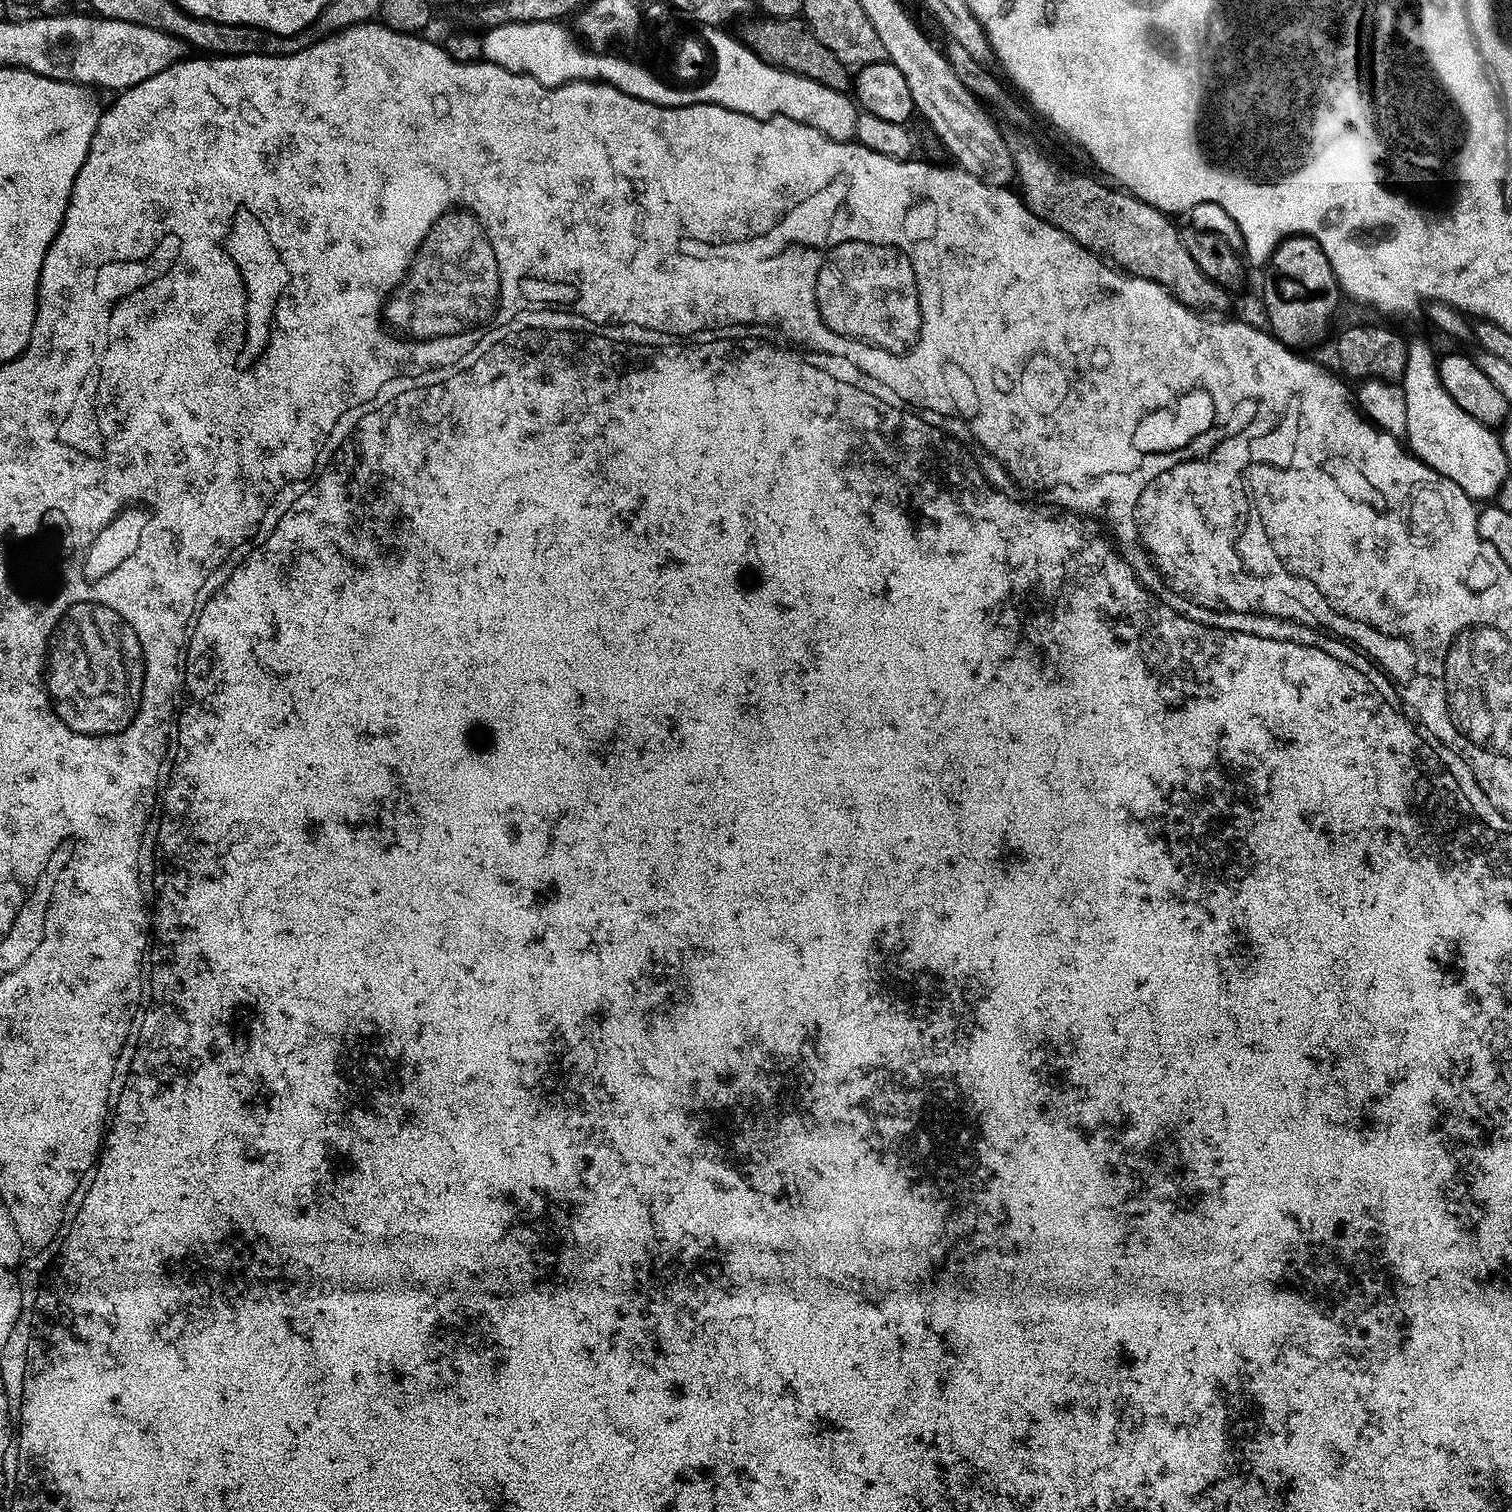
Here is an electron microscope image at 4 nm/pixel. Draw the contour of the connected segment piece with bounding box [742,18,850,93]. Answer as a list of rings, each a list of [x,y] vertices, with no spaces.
[[[761,18],[744,28],[742,42],[759,58],[775,68],[798,74],[802,78],[810,78],[810,82],[818,82],[822,86],[830,86],[830,90],[847,93],[850,88],[850,72],[822,42],[808,29],[803,19],[771,19]]]

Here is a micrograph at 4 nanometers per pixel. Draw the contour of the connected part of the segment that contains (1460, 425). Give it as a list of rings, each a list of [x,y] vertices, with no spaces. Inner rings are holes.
[[[1414,339],[1409,343],[1402,381],[1407,413],[1407,447],[1426,466],[1462,486],[1473,502],[1491,501],[1510,476],[1510,465],[1506,462],[1499,435],[1489,425],[1479,424],[1466,414],[1466,410],[1457,408],[1454,398],[1446,394],[1438,378],[1437,363],[1437,353],[1432,353],[1430,345]]]

